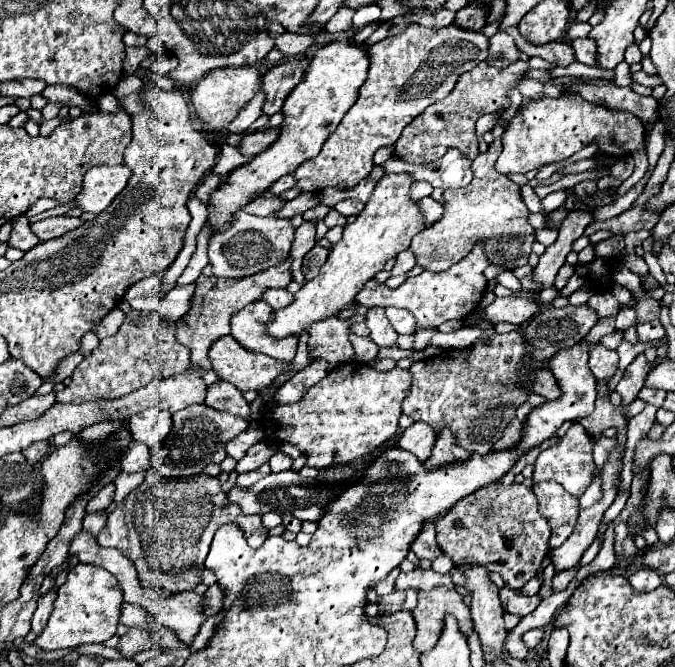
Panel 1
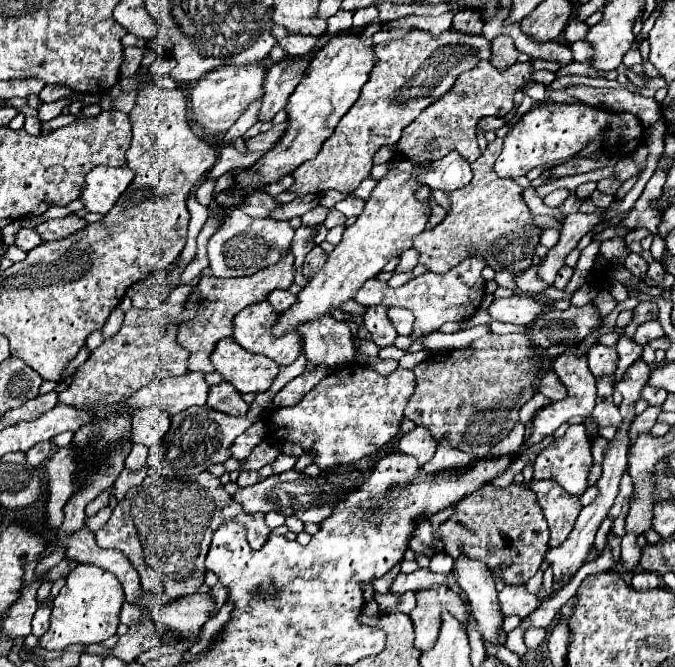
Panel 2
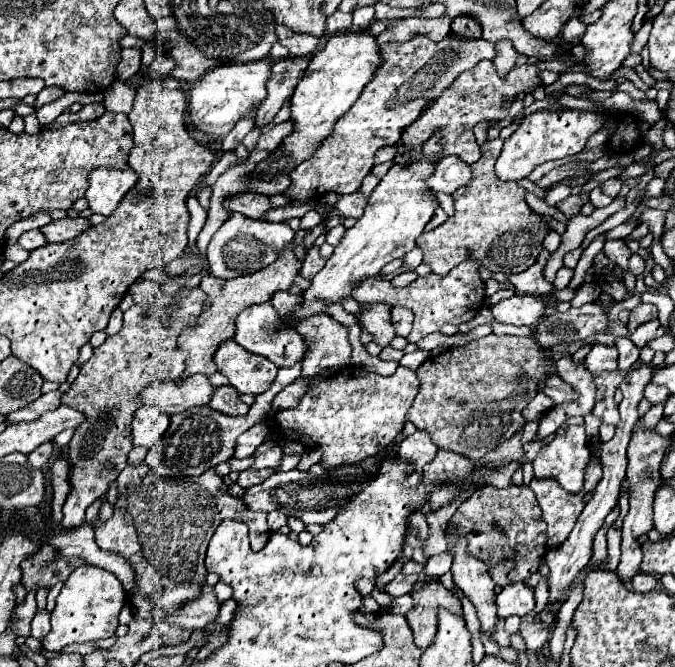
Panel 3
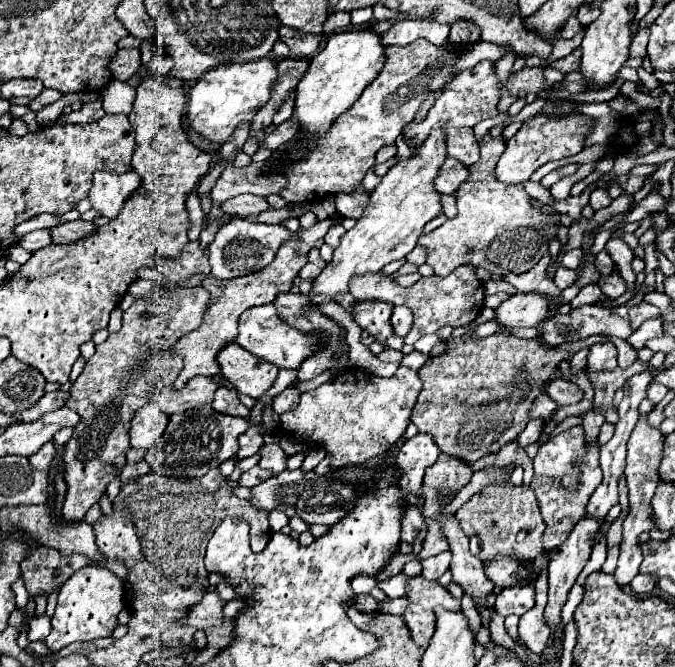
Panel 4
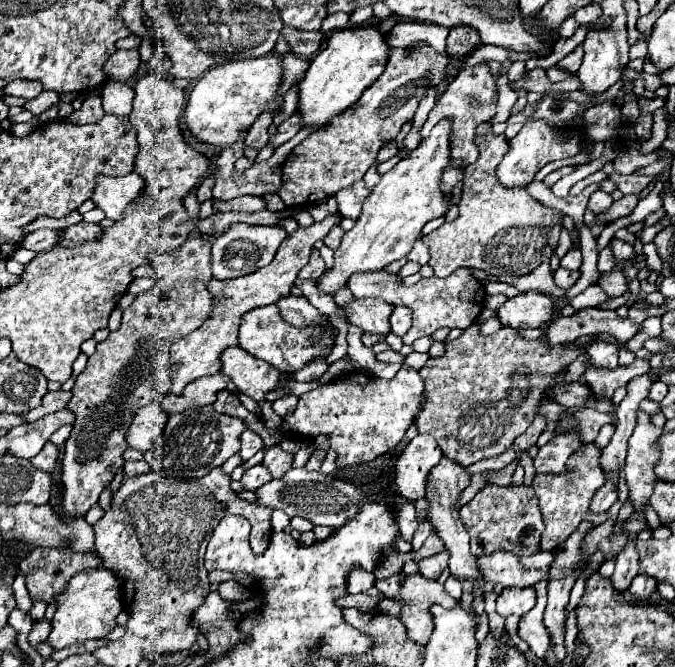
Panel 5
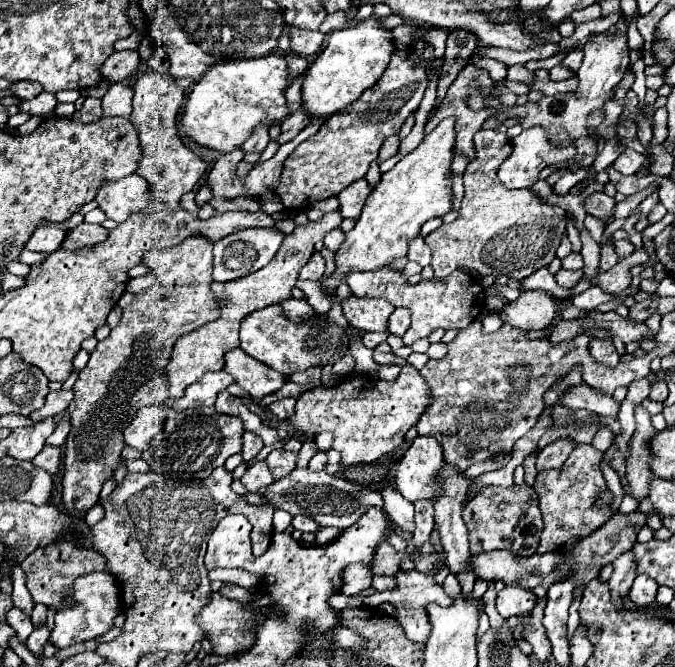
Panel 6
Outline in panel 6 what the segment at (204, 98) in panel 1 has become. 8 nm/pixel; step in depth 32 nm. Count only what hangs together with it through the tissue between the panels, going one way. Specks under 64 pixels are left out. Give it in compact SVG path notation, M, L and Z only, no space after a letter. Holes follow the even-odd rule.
M268 54L250 60L230 60L212 66L188 94L182 112L184 134L196 144L230 154L240 148L258 126L276 126L288 118L284 90L288 78L288 64L282 54Z

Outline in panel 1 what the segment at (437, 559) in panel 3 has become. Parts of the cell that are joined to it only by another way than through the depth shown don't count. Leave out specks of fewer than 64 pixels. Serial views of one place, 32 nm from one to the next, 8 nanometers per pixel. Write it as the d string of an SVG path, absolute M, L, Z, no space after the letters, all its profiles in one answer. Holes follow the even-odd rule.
M440 554L438 558L432 560L432 570L434 570L434 572L448 574L452 568L454 568L454 562L452 562L448 556L444 556L444 554Z

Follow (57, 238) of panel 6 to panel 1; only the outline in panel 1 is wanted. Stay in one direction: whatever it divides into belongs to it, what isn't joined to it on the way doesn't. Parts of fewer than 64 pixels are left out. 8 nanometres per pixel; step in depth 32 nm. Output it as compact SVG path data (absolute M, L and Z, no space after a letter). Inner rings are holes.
M22 214L22 216L14 218L14 230L12 230L12 238L10 238L8 246L20 248L20 250L28 252L28 250L34 248L36 244L38 244L38 236L30 230L27 216Z

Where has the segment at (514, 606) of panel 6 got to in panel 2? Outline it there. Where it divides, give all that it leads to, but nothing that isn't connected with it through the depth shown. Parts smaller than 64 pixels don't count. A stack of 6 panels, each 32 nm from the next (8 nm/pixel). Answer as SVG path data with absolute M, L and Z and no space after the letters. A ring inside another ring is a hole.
M508 584L500 590L498 602L500 602L502 616L516 614L520 618L526 618L528 614L532 614L538 606L538 598L530 594L524 586L508 586Z

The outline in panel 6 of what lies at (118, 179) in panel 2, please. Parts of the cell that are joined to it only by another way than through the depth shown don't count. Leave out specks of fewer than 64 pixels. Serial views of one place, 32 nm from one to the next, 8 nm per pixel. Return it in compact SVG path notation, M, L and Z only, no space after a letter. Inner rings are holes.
M126 176L116 182L106 182L96 194L98 208L116 222L124 222L130 214L156 214L164 210L164 202L152 194L148 182L138 176Z

